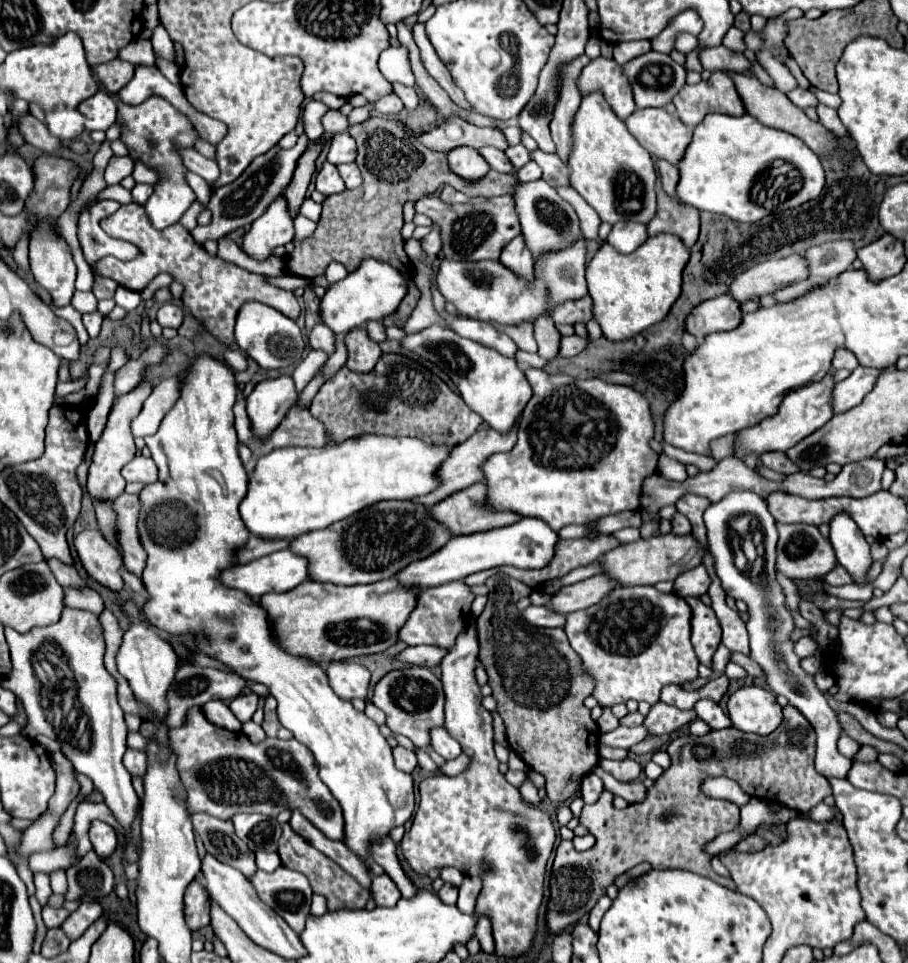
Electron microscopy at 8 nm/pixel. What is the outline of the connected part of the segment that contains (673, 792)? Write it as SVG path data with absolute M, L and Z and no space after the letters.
M791 704L783 708L783 722L775 734L759 736L737 728L713 730L705 736L687 734L675 738L667 746L667 752L671 756L671 766L647 790L643 802L629 804L625 810L615 810L613 794L603 790L595 804L585 806L585 828L595 836L593 848L579 852L571 840L562 840L557 847L545 916L549 934L559 934L581 922L617 876L645 860L657 870L689 870L735 890L733 880L719 876L711 868L713 856L705 852L705 844L739 826L739 808L733 802L715 800L701 790L703 780L709 776L727 776L750 796L767 798L767 802L778 800L778 804L797 812L807 812L831 794L827 778L813 766L815 732L807 718Z

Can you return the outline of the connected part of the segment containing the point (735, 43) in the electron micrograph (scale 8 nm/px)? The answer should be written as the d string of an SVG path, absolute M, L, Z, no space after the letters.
M735 26L725 34L723 38L723 46L729 48L729 50L735 50L735 52L743 52L745 50L745 44L743 44L743 32L737 30Z

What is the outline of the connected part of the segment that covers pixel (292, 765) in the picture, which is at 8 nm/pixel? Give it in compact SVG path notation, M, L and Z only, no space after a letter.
M191 708L189 710L189 716L187 716L187 724L183 726L183 728L175 728L175 730L169 730L169 746L175 750L175 754L177 754L177 772L179 772L179 778L181 778L181 784L183 784L183 790L187 792L187 796L185 796L185 806L187 806L187 812L191 812L191 814L197 814L197 812L205 812L205 814L211 814L211 816L215 816L215 818L221 818L221 820L229 820L229 818L233 818L235 814L239 814L239 812L247 812L247 814L251 814L251 812L257 812L257 814L265 814L265 816L269 816L269 818L277 818L277 814L281 812L281 810L285 810L285 808L289 808L289 810L299 810L307 820L311 820L327 838L331 838L331 840L345 840L345 822L343 822L343 814L341 814L341 806L339 806L339 802L333 798L333 794L329 792L329 788L321 782L321 778L319 778L319 768L315 766L315 758L313 758L313 754L311 754L311 750L307 750L307 746L303 746L301 742L297 742L295 738L291 738L291 740L279 740L279 738L265 738L263 742L259 742L259 744L251 744L247 738L245 738L245 734L243 732L229 732L229 730L225 730L225 728L219 728L219 726L215 726L215 724L211 724L209 720L205 720L205 716L203 716L203 710L201 708Z

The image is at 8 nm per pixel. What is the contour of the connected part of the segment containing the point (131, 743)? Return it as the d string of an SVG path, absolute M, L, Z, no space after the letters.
M129 732L129 738L127 738L127 746L131 750L141 750L141 752L147 752L147 746L151 744L151 738L145 738L141 736L139 732Z

